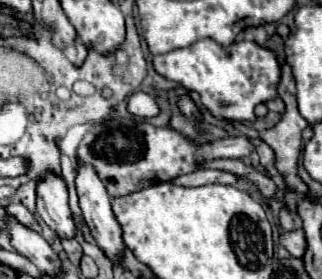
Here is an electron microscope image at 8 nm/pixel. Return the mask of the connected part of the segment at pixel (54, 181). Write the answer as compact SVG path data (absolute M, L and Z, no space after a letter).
M47 175L37 185L37 215L47 223L59 239L73 239L77 233L71 209L67 203L67 185L63 177Z

